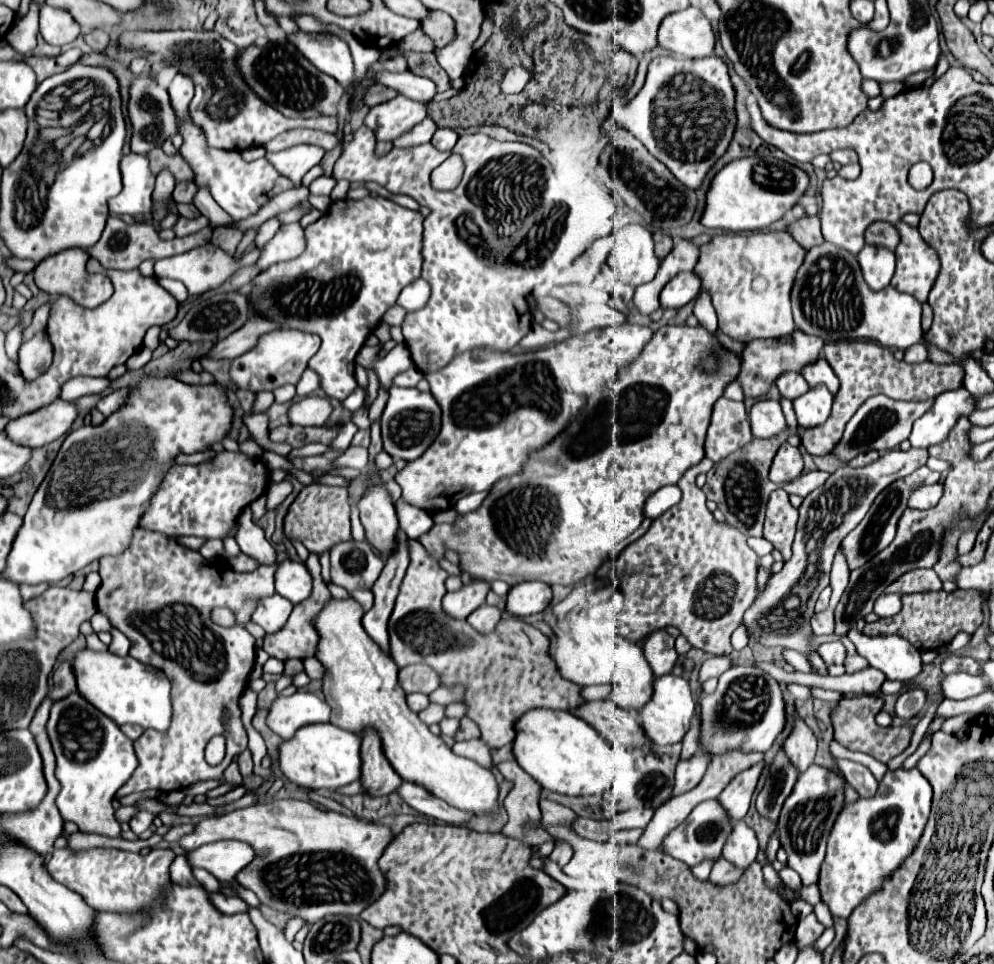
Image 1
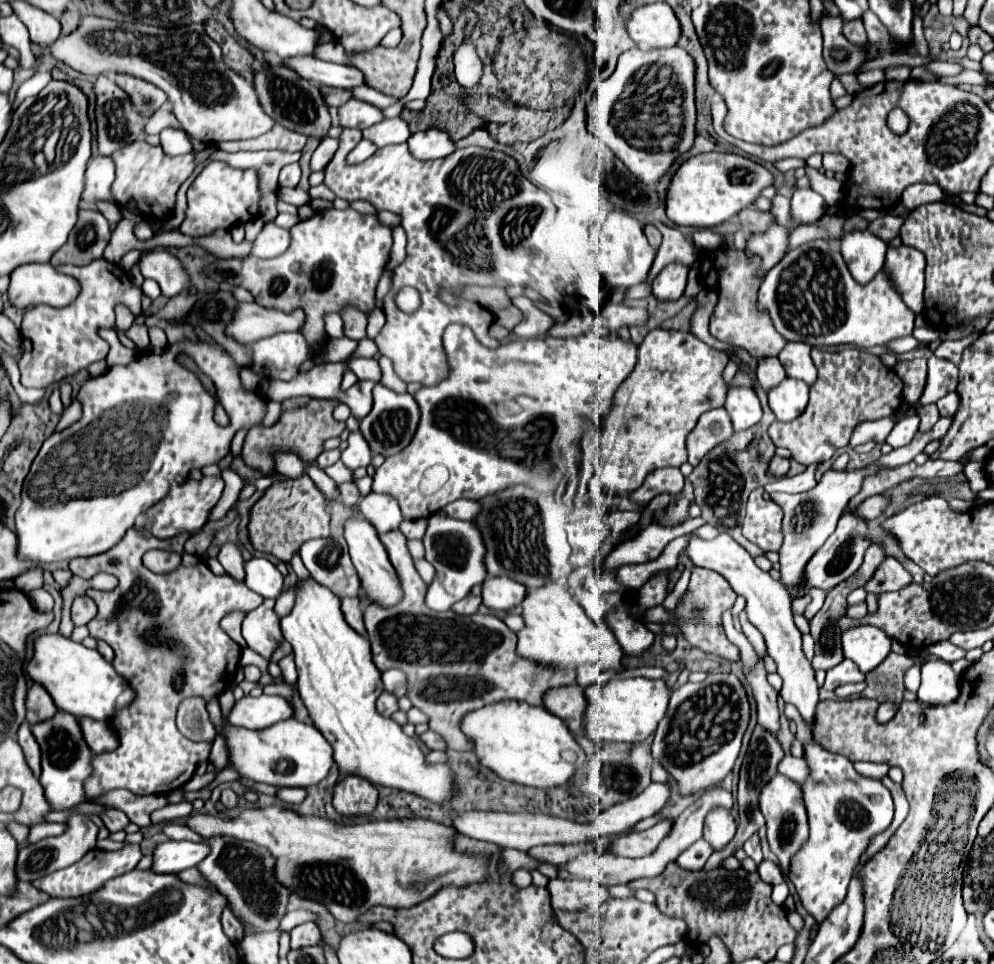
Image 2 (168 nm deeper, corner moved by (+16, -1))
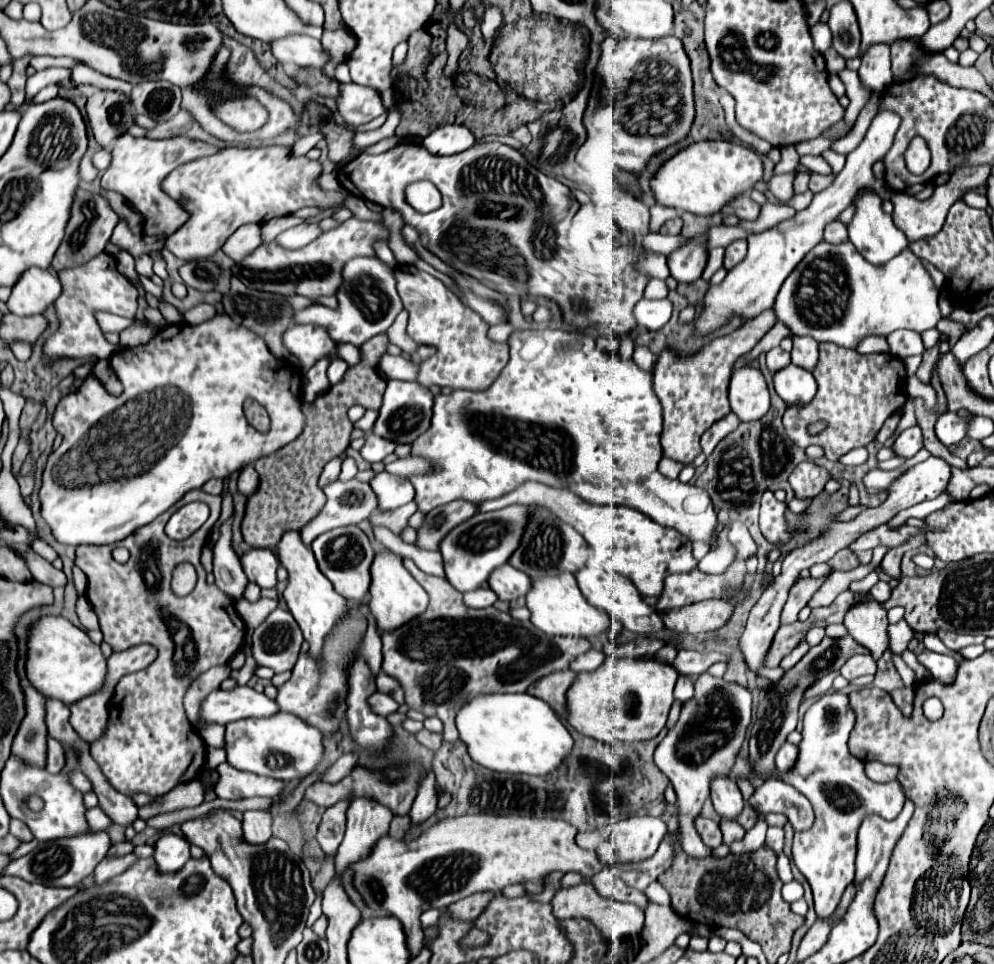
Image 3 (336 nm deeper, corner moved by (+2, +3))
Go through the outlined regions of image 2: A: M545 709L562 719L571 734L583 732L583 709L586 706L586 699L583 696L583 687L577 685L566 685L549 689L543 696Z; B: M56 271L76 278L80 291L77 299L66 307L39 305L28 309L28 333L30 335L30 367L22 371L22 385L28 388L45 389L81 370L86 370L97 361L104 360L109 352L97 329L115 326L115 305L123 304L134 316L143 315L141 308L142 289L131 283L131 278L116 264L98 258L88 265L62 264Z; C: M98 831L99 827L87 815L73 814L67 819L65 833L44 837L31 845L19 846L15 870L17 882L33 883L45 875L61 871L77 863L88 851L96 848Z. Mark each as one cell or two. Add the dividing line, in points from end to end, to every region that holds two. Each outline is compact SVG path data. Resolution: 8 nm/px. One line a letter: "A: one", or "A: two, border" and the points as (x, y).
A: one
B: one
C: one

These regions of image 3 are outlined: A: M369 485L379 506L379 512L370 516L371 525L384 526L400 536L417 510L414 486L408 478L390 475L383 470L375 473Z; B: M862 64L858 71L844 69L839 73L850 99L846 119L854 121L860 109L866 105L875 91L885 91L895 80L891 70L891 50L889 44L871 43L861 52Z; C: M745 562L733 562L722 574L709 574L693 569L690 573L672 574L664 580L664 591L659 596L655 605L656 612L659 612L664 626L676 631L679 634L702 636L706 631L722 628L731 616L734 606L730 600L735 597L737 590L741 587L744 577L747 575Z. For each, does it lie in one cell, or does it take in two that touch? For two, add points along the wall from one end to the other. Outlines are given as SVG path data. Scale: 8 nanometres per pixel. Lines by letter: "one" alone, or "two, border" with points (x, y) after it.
A: two, border (413, 502), (411, 501), (392, 510), (379, 512)
B: two, border (858, 71), (859, 79), (872, 92)
C: two, border (729, 601), (720, 598), (706, 598), (658, 611)

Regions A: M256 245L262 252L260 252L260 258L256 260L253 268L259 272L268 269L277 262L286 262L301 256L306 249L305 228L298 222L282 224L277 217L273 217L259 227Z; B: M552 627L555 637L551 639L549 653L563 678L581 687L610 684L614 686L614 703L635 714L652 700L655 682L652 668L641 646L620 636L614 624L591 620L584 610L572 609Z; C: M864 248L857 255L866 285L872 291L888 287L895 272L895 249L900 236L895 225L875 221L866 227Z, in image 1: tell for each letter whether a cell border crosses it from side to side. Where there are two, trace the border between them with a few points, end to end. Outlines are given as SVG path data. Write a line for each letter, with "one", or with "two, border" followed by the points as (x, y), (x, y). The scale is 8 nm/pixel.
A: two, border (283, 224), (271, 237), (260, 248)
B: one
C: two, border (866, 245), (879, 246), (894, 252)

